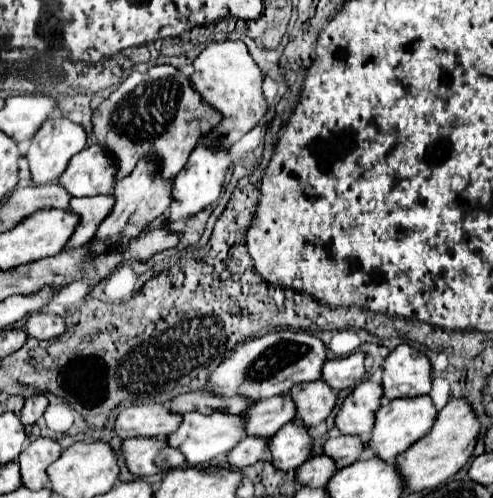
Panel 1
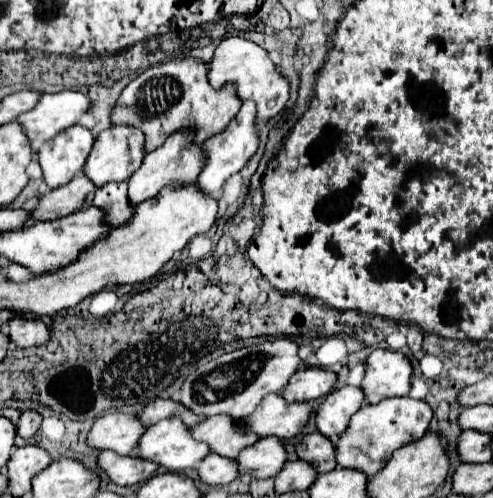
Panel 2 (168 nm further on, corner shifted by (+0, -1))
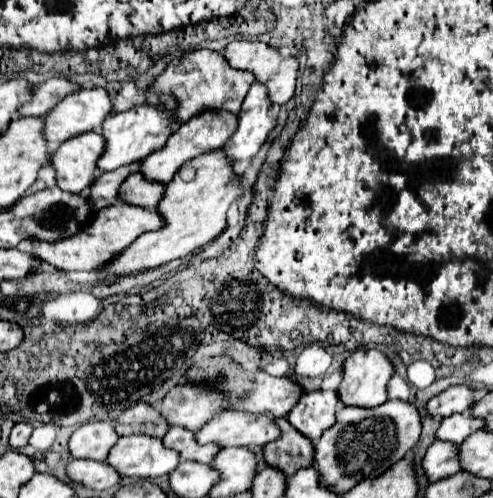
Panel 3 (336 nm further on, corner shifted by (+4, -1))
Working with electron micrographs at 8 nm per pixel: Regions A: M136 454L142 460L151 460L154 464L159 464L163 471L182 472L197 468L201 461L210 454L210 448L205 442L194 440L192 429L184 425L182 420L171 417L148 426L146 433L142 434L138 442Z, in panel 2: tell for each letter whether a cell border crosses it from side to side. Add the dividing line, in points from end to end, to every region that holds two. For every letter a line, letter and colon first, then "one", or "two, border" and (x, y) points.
A: one

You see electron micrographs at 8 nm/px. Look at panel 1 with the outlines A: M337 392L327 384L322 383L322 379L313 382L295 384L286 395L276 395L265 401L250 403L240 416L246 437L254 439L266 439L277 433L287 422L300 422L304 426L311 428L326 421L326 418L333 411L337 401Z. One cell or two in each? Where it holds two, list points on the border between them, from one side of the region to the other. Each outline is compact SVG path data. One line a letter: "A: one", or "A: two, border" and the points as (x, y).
A: two, border (286, 395), (293, 405), (293, 420)

